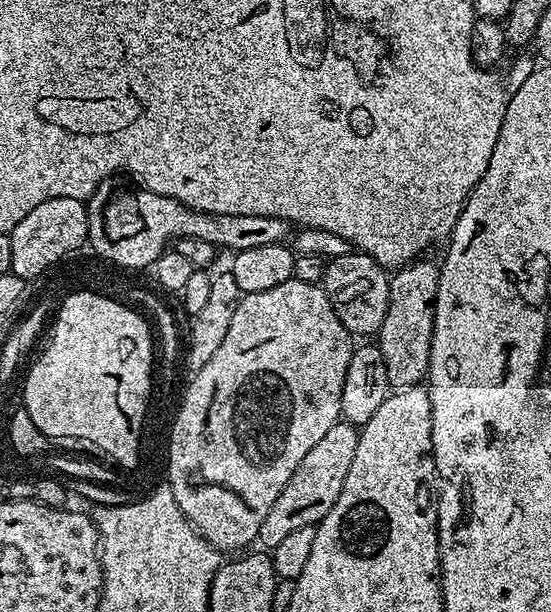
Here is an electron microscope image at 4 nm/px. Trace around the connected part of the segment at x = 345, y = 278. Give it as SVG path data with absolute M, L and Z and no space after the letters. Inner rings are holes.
M352 250L344 256L328 259L323 270L321 287L329 298L337 318L341 318L352 337L371 338L378 333L381 322L385 322L385 314L389 310L391 282L388 269L381 267L372 256Z

